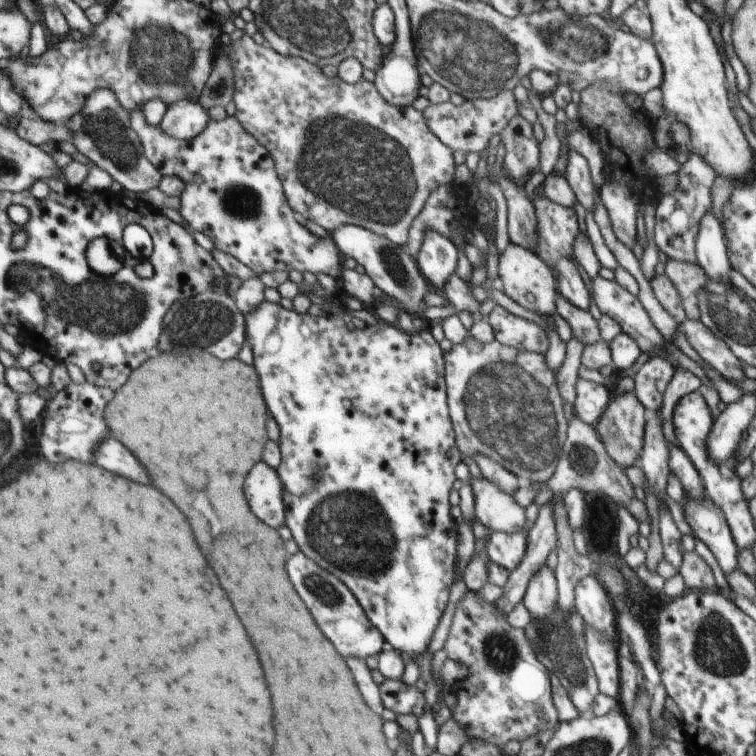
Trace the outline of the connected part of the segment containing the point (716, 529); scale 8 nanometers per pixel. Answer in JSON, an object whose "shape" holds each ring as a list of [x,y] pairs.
{"shape":[[[706,496],[701,499],[688,499],[683,506],[685,512],[685,520],[693,530],[693,534],[713,552],[721,566],[725,576],[730,571],[739,568],[737,559],[737,544],[734,542],[730,527],[728,526],[724,513],[717,507],[717,504]]]}

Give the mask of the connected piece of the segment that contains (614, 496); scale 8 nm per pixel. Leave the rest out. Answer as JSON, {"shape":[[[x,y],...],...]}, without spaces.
{"shape":[[[573,410],[573,415],[572,418],[569,422],[569,426],[567,428],[567,437],[565,440],[565,443],[563,444],[563,452],[562,456],[558,461],[556,470],[554,471],[554,474],[550,477],[550,480],[547,480],[546,483],[538,482],[539,487],[542,488],[545,484],[548,484],[550,488],[553,491],[553,494],[556,496],[558,494],[566,494],[570,489],[577,488],[579,491],[582,491],[584,493],[593,493],[593,492],[603,492],[606,494],[606,496],[609,496],[617,505],[620,507],[626,507],[632,516],[638,520],[638,522],[649,522],[650,523],[650,514],[648,513],[648,509],[646,509],[646,504],[644,501],[636,499],[636,494],[634,493],[634,486],[632,483],[630,483],[630,480],[628,477],[626,477],[626,474],[624,471],[610,458],[610,455],[606,452],[604,443],[600,440],[599,434],[597,433],[596,426],[588,424],[587,422],[584,422],[578,415],[574,415],[574,410]]]}

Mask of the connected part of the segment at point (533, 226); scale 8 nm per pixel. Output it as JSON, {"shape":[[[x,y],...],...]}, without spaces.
{"shape":[[[501,177],[499,183],[507,200],[510,242],[534,251],[539,244],[535,206],[528,199],[524,187],[517,185],[512,179]]]}

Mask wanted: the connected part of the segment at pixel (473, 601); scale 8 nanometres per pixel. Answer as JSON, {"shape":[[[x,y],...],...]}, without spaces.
{"shape":[[[468,589],[466,594],[457,602],[448,638],[444,649],[448,658],[467,667],[467,675],[462,682],[462,692],[466,698],[460,700],[460,682],[456,684],[456,706],[453,708],[453,719],[460,728],[467,732],[469,740],[485,740],[488,744],[495,744],[503,748],[510,740],[525,741],[539,732],[552,731],[558,727],[559,710],[553,701],[551,691],[550,671],[525,633],[524,629],[512,627],[506,619],[507,614],[496,609],[497,604],[486,602],[481,596]]]}

